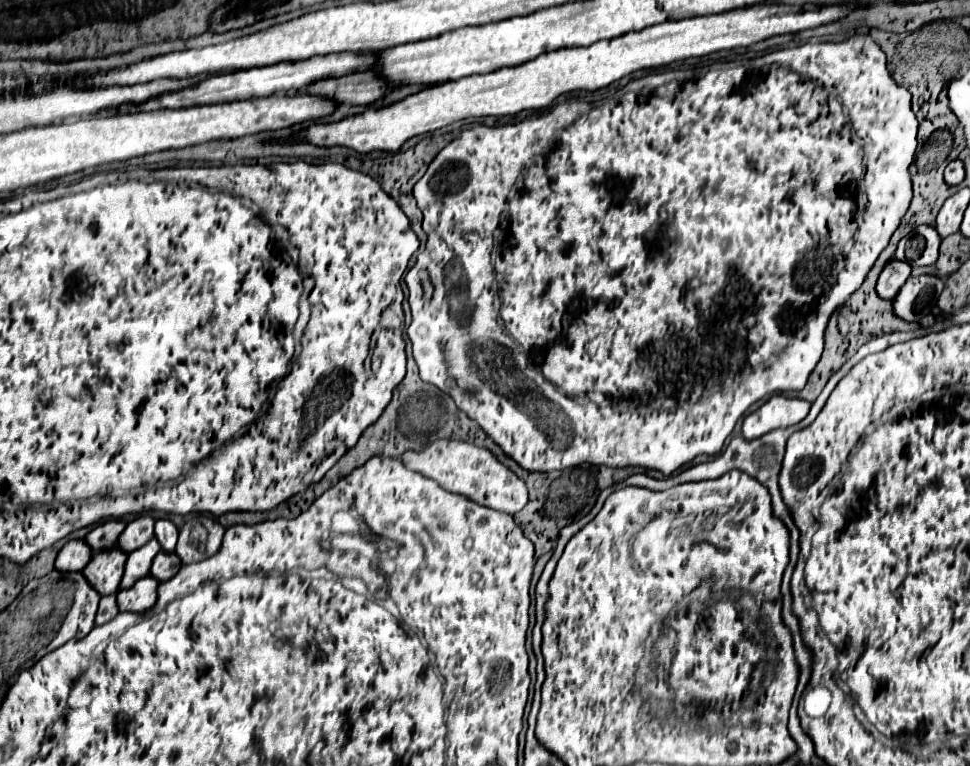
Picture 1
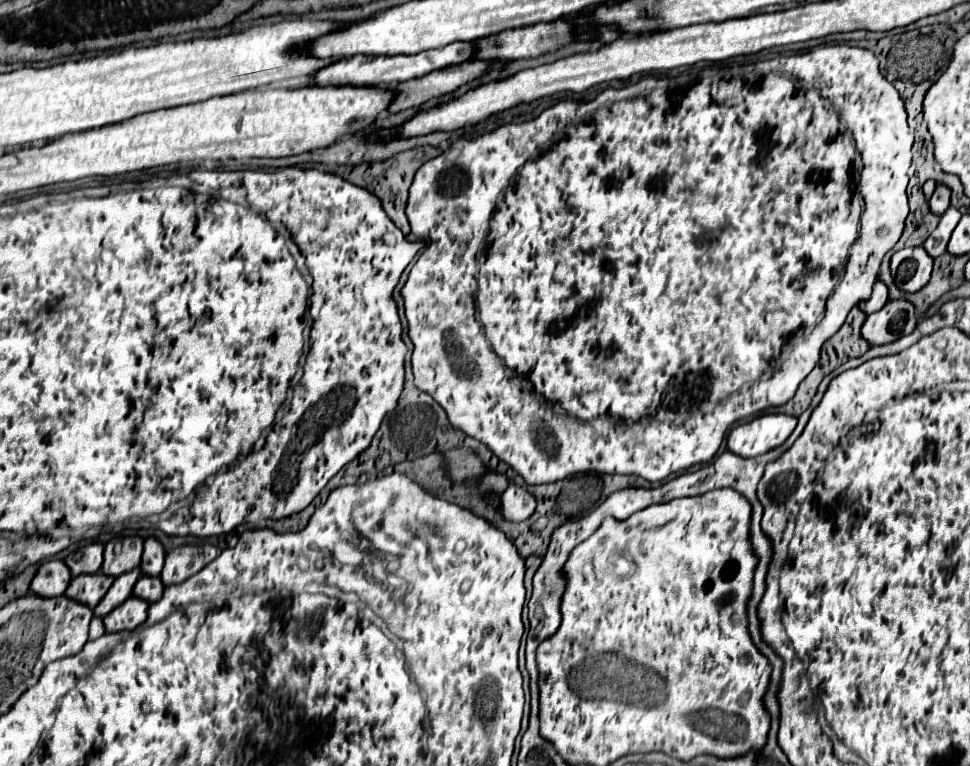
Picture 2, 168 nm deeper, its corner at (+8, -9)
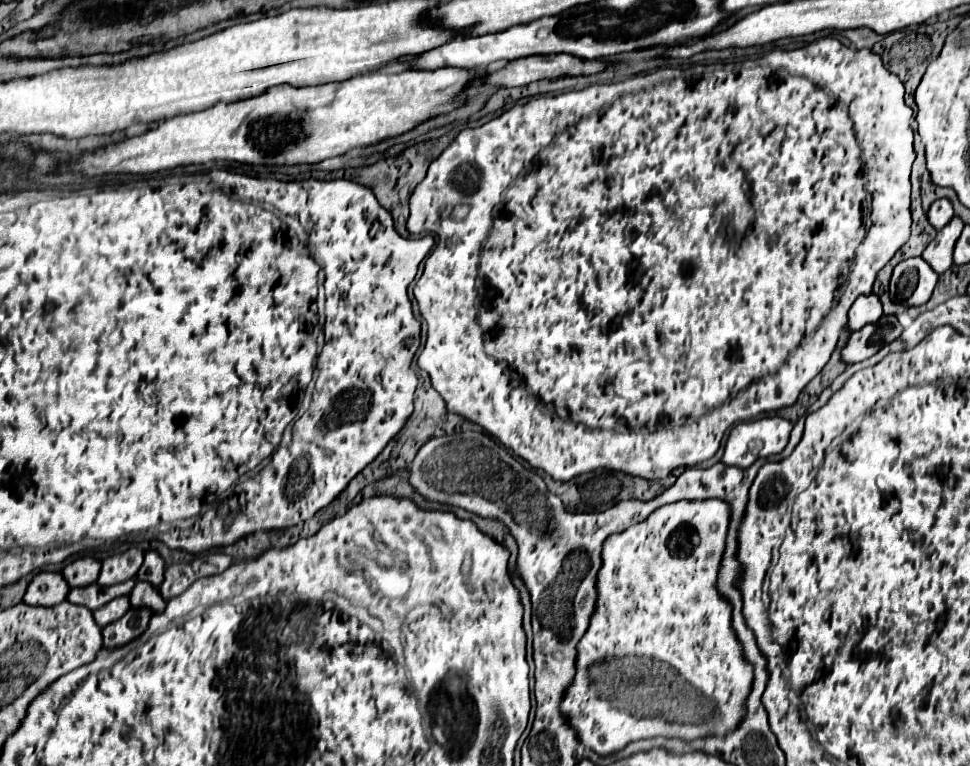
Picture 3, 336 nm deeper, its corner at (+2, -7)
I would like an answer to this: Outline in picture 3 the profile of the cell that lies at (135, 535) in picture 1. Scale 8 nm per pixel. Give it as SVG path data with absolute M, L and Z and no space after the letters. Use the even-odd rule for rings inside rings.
M129 548L123 554L111 556L103 562L97 584L103 588L121 584L121 582L133 578L137 574L137 570L141 568L141 564L143 564L143 552L139 548Z

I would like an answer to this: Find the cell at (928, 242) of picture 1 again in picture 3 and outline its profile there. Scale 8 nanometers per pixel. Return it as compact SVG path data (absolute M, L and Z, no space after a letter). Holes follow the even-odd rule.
M909 258L895 266L889 282L889 296L903 306L923 306L931 298L937 278L939 276L929 270L925 260Z

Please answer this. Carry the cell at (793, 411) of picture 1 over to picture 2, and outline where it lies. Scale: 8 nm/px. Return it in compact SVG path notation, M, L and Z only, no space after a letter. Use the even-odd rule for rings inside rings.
M763 414L735 426L727 436L727 448L743 458L753 458L781 446L795 430L797 418L789 414Z

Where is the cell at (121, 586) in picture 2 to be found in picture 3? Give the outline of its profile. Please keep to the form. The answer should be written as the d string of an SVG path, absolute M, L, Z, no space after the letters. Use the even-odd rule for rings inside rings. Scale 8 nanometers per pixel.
M115 598L113 602L109 602L109 606L103 606L101 610L95 610L93 616L95 616L95 622L101 628L105 628L107 624L119 620L127 610L129 610L129 598Z

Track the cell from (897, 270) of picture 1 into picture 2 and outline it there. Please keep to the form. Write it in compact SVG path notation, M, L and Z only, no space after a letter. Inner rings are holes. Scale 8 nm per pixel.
M877 280L875 286L873 286L871 298L869 298L869 300L863 300L863 302L859 304L859 308L861 308L865 314L871 314L871 312L875 312L875 310L881 310L881 308L887 304L887 300L889 300L889 288L887 288L881 280Z

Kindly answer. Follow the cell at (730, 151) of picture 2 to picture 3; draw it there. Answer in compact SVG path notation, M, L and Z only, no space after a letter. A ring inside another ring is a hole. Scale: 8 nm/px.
M833 36L815 40L804 47L795 50L774 49L758 57L757 60L743 60L743 62L729 62L729 64L699 64L689 68L659 68L645 76L635 76L625 82L617 84L595 84L579 92L567 92L555 98L537 98L523 106L513 106L511 110L503 112L499 118L483 124L481 128L467 128L459 132L459 136L451 142L449 148L429 166L425 180L415 188L409 200L411 216L407 220L409 234L427 232L435 238L435 246L425 260L425 270L421 280L415 284L413 294L419 302L419 310L427 320L427 344L419 356L419 368L423 368L431 376L433 388L441 394L447 404L447 410L467 418L483 426L491 436L495 436L503 446L511 448L517 456L529 462L533 468L545 470L553 480L567 482L579 474L606 470L609 472L623 472L629 476L639 476L645 480L661 480L671 474L671 470L679 466L695 466L715 456L721 446L723 434L727 428L753 420L763 412L773 412L797 402L801 390L813 380L821 368L829 362L837 340L845 328L845 318L851 304L861 294L871 294L873 282L877 272L893 258L893 254L909 240L909 226L911 226L911 164L915 160L913 150L913 132L909 128L909 120L913 110L907 108L903 100L905 88L901 80L883 68L881 58L871 50L851 50L843 46Z

